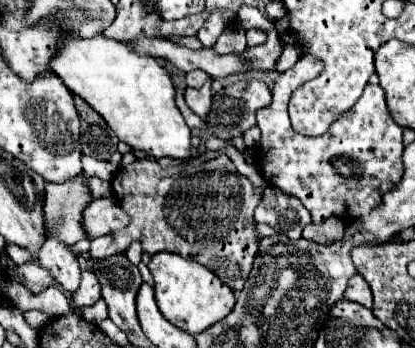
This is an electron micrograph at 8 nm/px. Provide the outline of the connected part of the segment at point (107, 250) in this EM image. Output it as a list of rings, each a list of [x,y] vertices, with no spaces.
[[[101,236],[101,238],[95,238],[91,240],[91,250],[89,250],[89,256],[93,260],[103,260],[107,256],[113,256],[117,254],[117,246],[113,244],[111,236]]]

